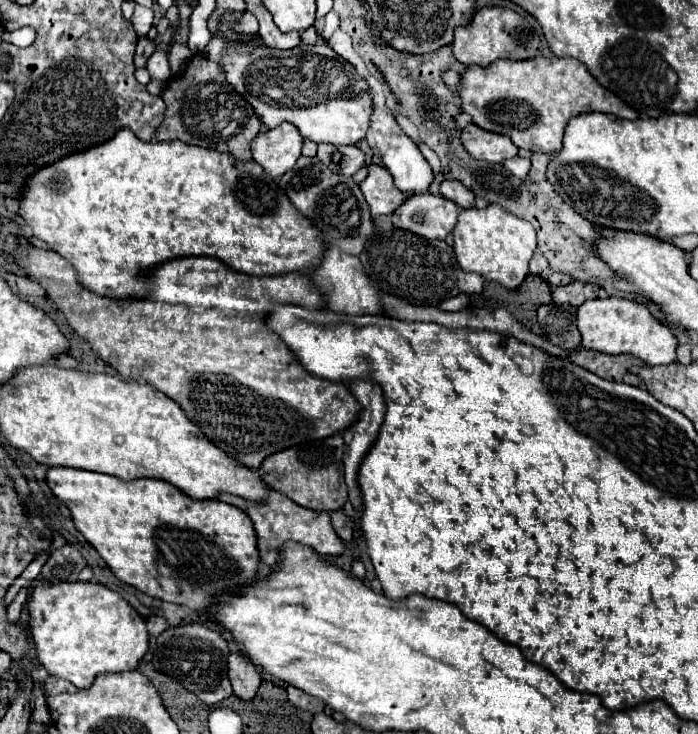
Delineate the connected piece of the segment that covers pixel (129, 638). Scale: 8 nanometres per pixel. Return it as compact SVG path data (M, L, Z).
M40 582L30 596L28 614L40 664L48 674L64 678L78 688L90 688L98 674L136 670L148 650L148 628L144 618L120 594L96 582L60 582L56 586Z

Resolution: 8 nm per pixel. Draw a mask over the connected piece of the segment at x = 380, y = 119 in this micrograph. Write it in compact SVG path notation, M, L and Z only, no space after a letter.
M374 106L374 114L370 114L370 130L368 130L368 134L366 134L366 140L368 140L368 144L372 146L374 156L380 156L380 160L384 162L384 166L386 166L388 172L392 174L394 184L396 184L402 192L416 192L416 194L428 192L428 186L432 184L434 174L432 174L428 162L424 160L424 156L420 154L416 142L412 142L412 140L404 134L404 130L398 126L396 118L394 118L390 112Z

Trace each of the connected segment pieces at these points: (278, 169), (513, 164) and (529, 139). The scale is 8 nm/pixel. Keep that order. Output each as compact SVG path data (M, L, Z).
M284 122L274 130L260 132L252 140L250 150L254 162L258 162L266 170L266 174L278 178L286 174L300 158L302 136L296 126Z
M514 156L514 158L510 158L510 160L504 162L504 168L510 170L518 178L526 178L528 176L528 170L530 170L530 162L528 162L528 158Z
M532 58L532 60L520 60L520 62L512 62L512 60L498 60L492 62L486 68L480 66L466 66L466 70L460 74L460 110L472 116L472 122L476 126L480 126L482 130L488 132L496 132L496 134L504 134L510 136L512 142L518 148L526 148L530 152L544 152L544 154L554 154L562 148L562 136L564 136L564 128L566 122L570 120L570 116L580 114L580 112L610 112L618 118L626 118L626 120L636 120L638 114L626 106L618 96L610 94L610 90L602 88L592 74L586 70L586 66L574 58Z

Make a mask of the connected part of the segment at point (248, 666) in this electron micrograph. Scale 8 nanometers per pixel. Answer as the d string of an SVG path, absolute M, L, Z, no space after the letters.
M232 652L228 658L228 676L234 688L234 694L240 700L252 700L258 686L262 684L262 676L256 670L256 666L242 654Z

